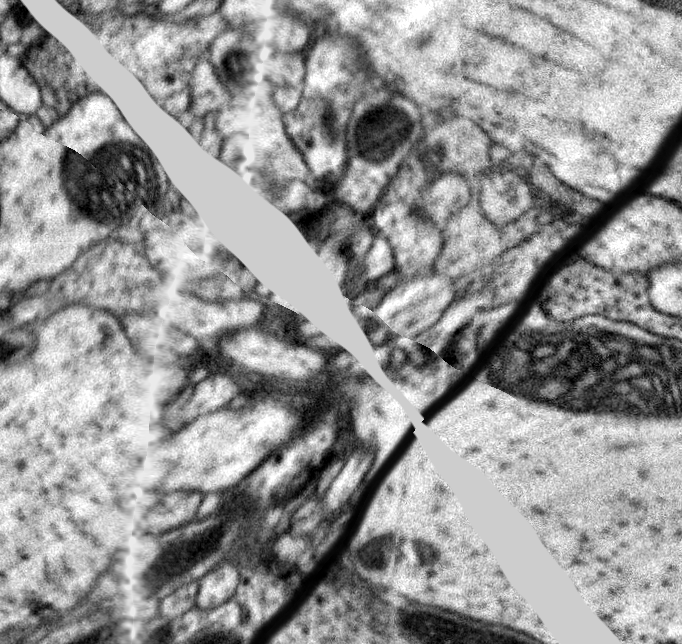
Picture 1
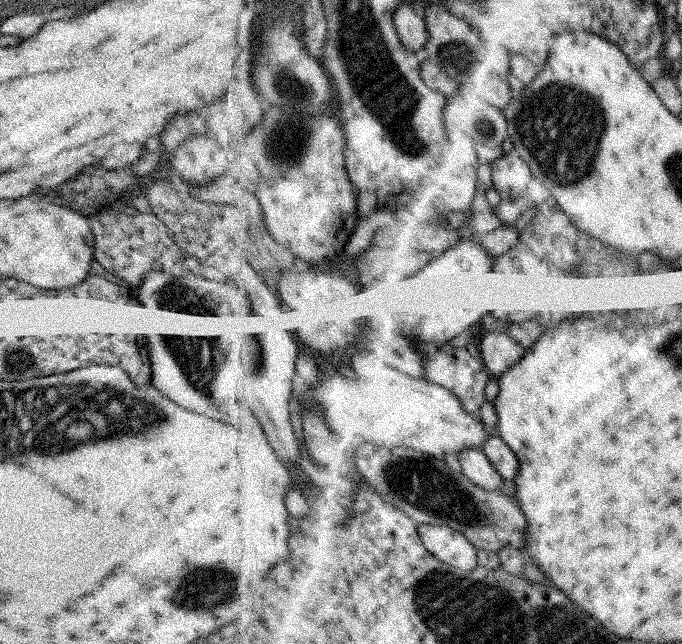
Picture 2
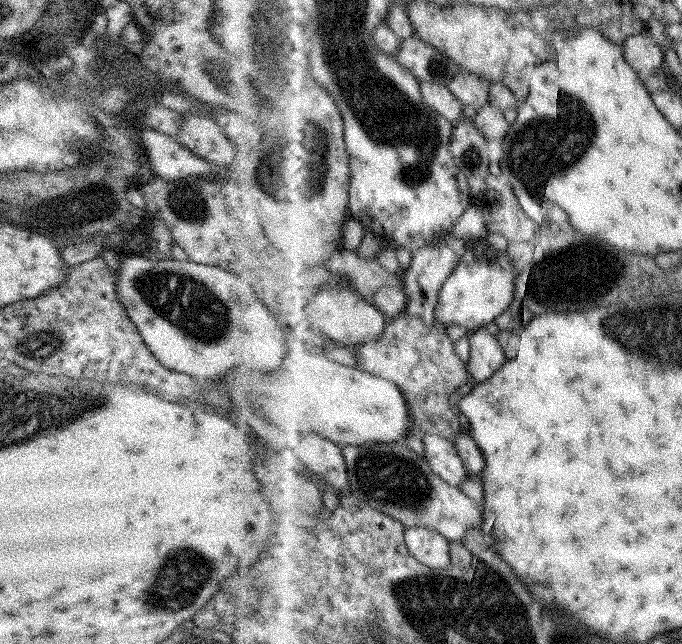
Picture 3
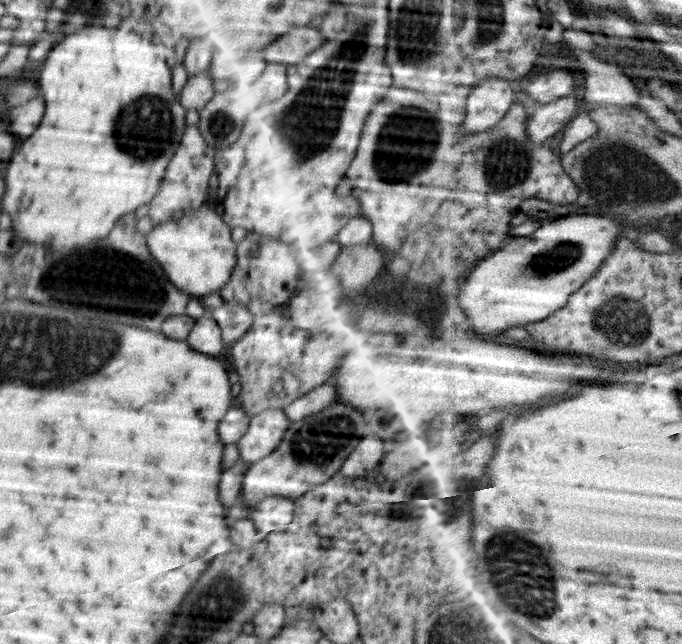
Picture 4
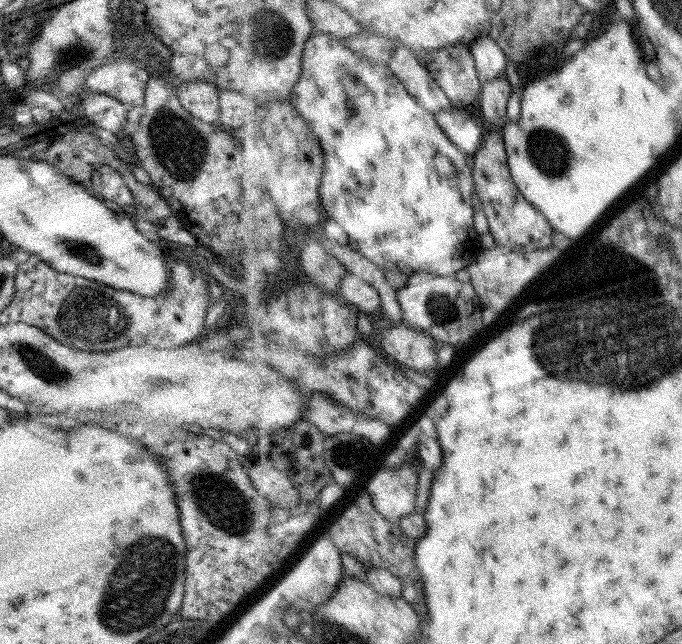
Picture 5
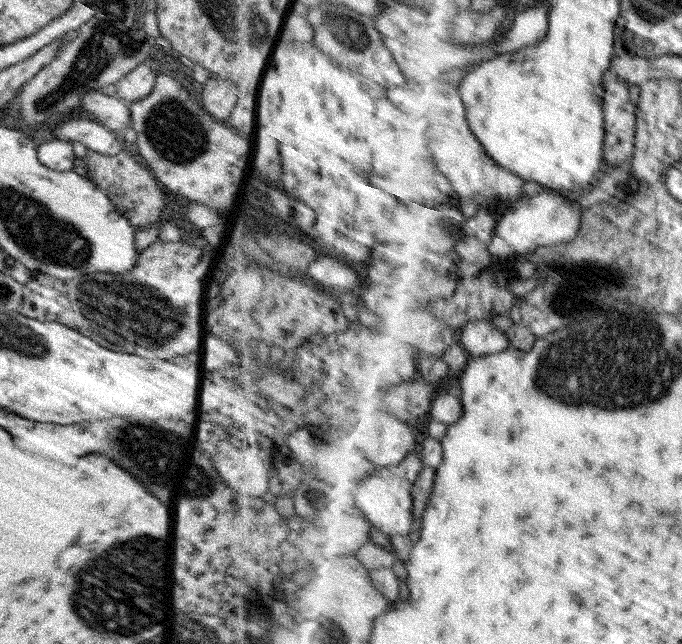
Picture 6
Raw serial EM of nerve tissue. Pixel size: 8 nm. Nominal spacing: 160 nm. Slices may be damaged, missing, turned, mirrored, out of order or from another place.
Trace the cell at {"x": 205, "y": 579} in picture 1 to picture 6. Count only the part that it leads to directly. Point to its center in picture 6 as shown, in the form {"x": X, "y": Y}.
{"x": 386, "y": 499}

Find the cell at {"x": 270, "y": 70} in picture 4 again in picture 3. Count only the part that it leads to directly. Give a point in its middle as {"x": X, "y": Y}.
{"x": 439, "y": 96}

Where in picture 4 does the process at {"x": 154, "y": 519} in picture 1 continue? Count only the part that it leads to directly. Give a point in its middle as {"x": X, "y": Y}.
{"x": 264, "y": 430}

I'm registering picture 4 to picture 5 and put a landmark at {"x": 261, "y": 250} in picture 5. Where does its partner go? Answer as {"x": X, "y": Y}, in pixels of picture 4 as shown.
{"x": 437, "y": 241}

